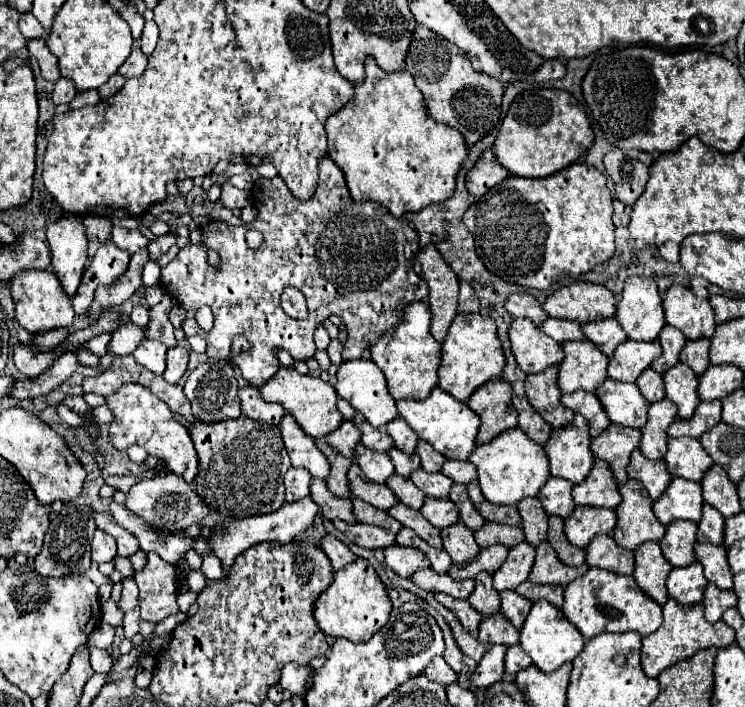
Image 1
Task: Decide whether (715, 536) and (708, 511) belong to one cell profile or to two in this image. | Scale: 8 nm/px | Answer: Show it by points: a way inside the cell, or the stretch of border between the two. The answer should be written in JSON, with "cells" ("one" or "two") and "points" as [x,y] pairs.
{"cells":"one","points":[[718,532]]}

